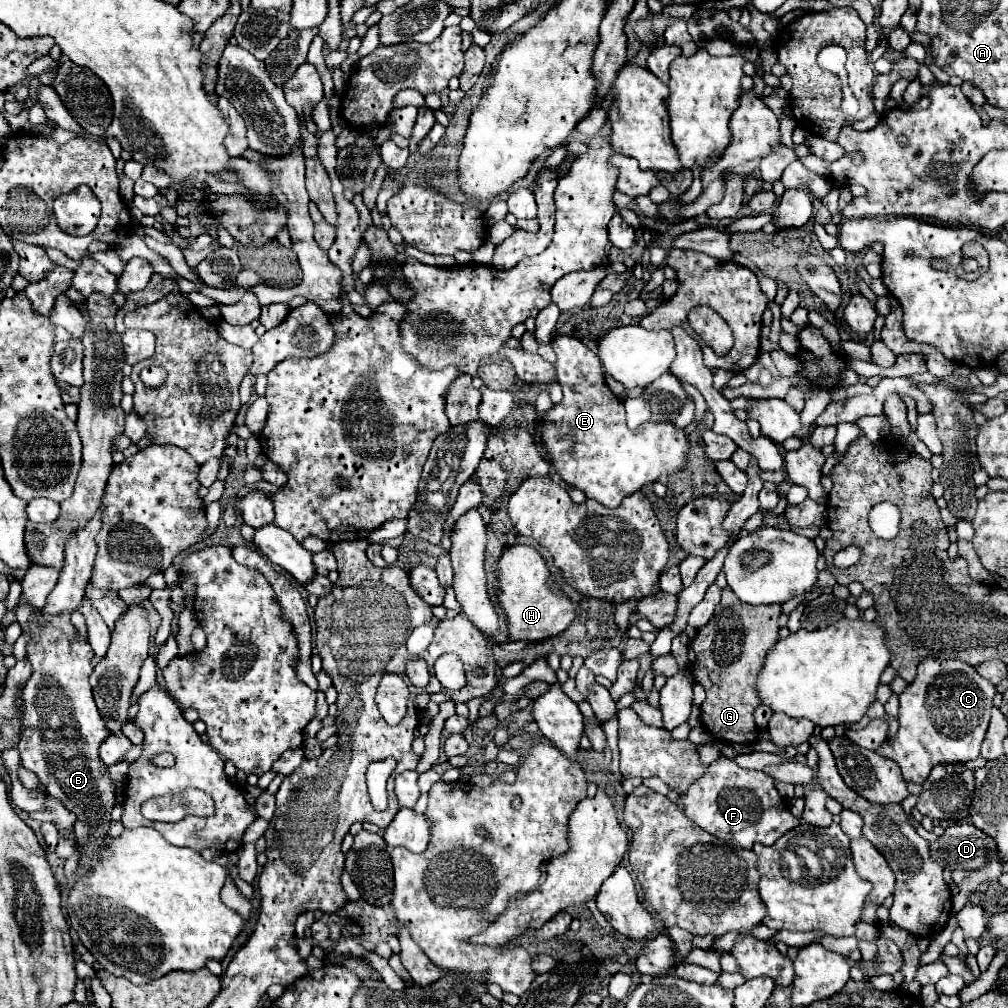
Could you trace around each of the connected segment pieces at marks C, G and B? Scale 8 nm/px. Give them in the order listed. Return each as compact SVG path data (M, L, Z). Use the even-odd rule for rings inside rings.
M923 657L915 681L899 695L899 731L877 753L893 759L901 767L905 781L919 785L939 763L955 765L977 759L991 717L993 695L995 685L983 679L971 665L957 659L941 663L941 659Z
M725 587L713 617L697 631L695 639L689 645L689 657L691 651L695 653L693 679L707 691L707 699L701 705L701 719L707 731L719 741L749 745L757 739L753 711L759 705L759 697L755 691L755 681L767 651L779 641L779 615L781 605L755 607L739 601L737 595L729 587ZM711 671L719 673L719 685L711 683Z
M21 601L15 619L23 633L29 635L27 659L33 667L29 681L23 687L25 713L17 745L21 765L35 771L47 793L61 797L61 801L65 801L65 805L77 815L73 825L75 839L85 851L95 853L107 847L105 841L111 809L115 807L115 787L107 767L99 759L99 745L111 733L97 711L89 685L93 651L71 625L69 613L43 615L41 609L33 609L31 603Z

